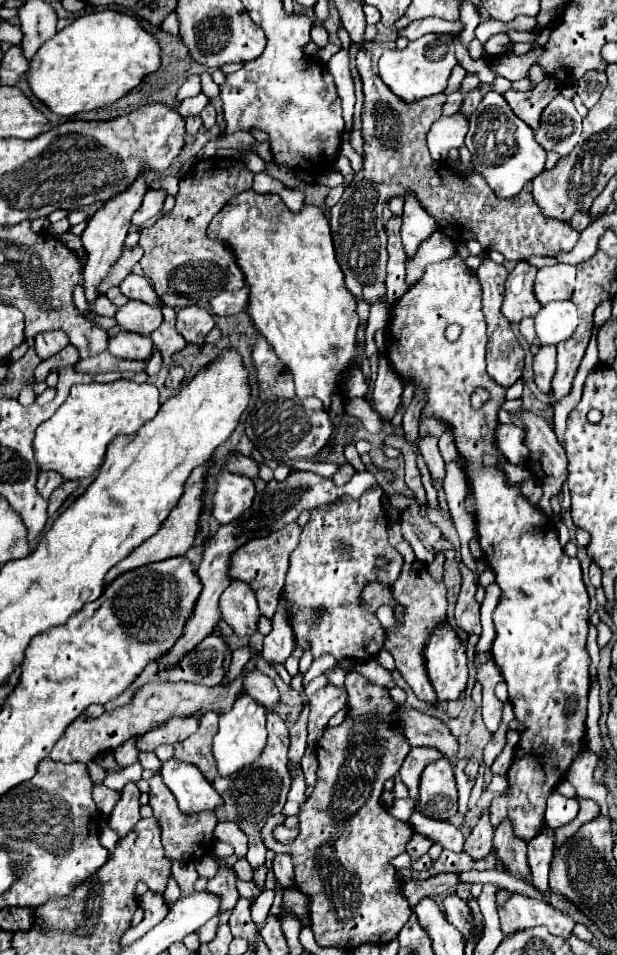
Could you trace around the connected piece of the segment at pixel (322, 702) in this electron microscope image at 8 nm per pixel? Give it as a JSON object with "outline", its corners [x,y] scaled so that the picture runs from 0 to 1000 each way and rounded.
{"outline":[[[535,715],[506,728],[501,737],[499,779],[512,779],[515,773],[522,773],[532,754],[561,739],[561,733],[561,718],[548,720]]]}

